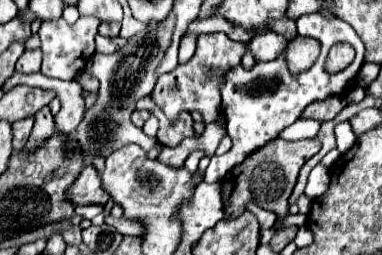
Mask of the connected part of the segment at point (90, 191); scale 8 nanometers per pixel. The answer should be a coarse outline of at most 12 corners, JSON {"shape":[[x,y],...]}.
{"shape":[[85,167],[67,189],[73,205],[107,205],[101,177]]}

